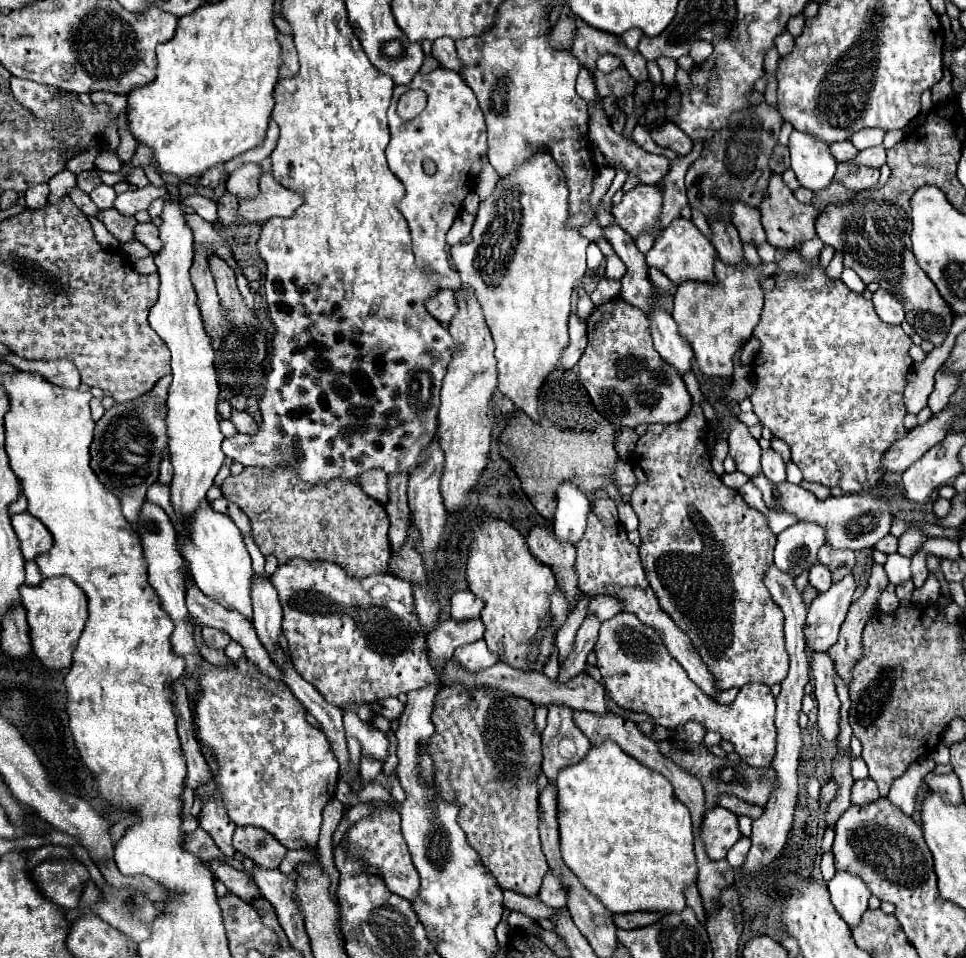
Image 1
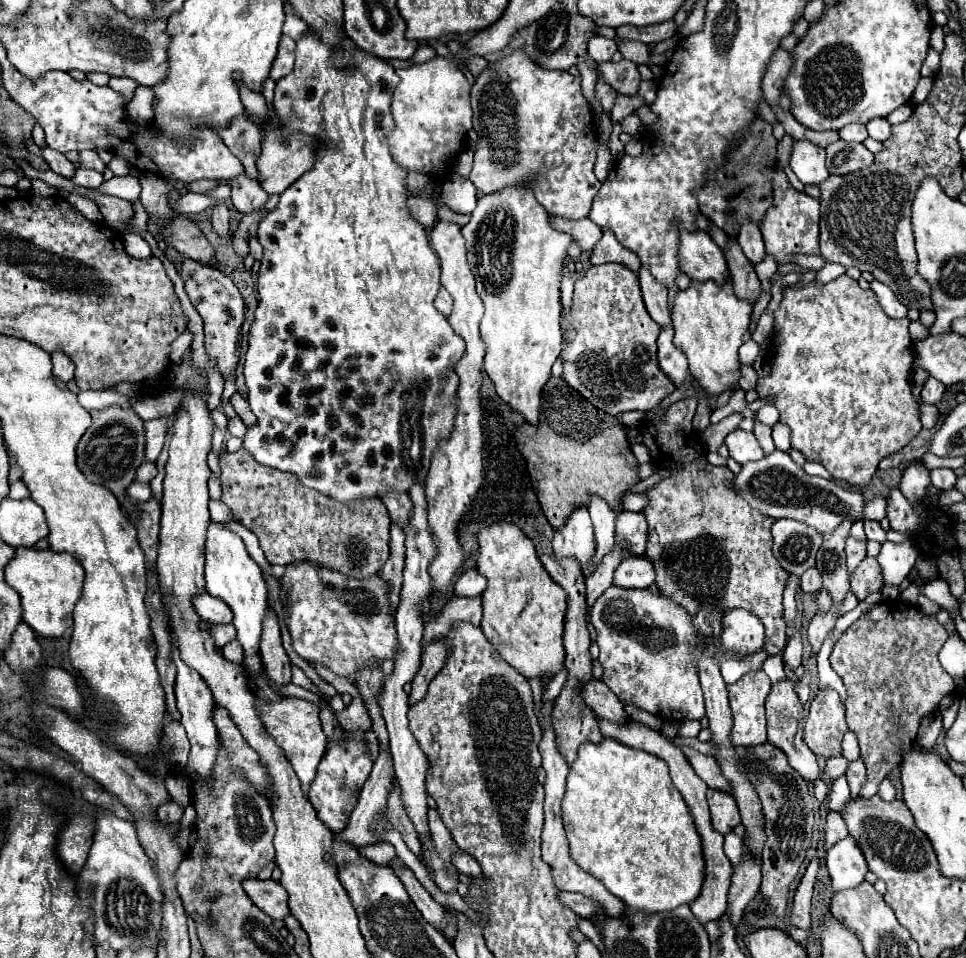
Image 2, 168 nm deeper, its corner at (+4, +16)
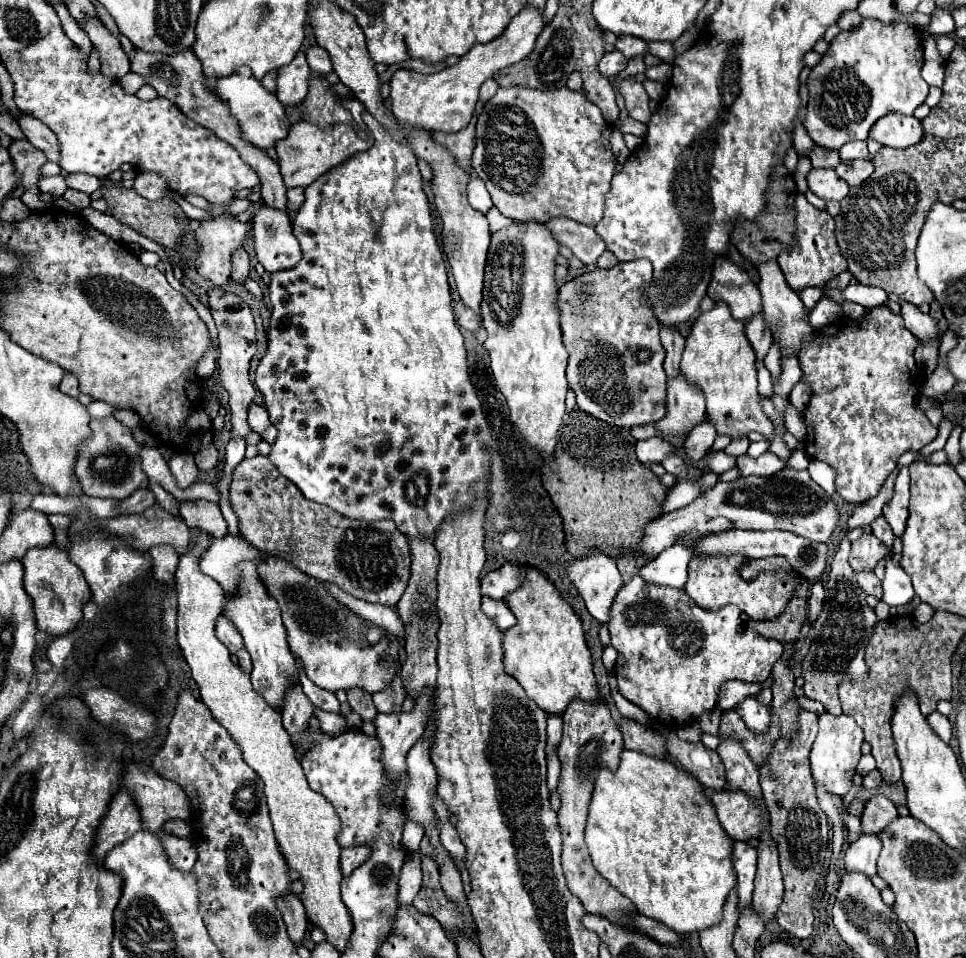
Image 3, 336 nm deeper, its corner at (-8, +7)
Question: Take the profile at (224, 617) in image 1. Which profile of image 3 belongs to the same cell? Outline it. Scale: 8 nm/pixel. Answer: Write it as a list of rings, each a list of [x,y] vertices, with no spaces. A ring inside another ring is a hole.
[[[225,615],[219,617],[217,621],[217,639],[231,651],[235,653],[241,647],[241,633],[237,633],[237,629],[233,629],[233,621],[227,621]]]

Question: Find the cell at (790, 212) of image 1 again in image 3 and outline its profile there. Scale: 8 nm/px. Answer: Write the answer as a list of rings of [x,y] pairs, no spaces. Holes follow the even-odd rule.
[[[803,193],[795,197],[795,221],[797,221],[797,245],[793,249],[785,249],[781,257],[777,257],[779,267],[793,291],[801,291],[803,287],[823,287],[831,277],[839,275],[847,269],[847,261],[841,255],[835,241],[835,223],[827,211],[813,207]]]

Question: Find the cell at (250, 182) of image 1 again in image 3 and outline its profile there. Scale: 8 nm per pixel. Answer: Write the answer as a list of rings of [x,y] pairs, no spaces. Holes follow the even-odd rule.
[[[261,203],[253,215],[253,241],[257,261],[269,273],[291,269],[301,259],[301,249],[291,233],[291,219],[287,211]]]

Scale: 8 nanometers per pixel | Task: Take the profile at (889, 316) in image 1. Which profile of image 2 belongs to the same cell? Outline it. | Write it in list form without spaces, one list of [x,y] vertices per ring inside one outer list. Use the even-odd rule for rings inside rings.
[[[873,280],[871,282],[871,290],[877,294],[885,314],[889,314],[891,318],[907,318],[907,308],[899,302],[899,298],[893,294],[893,290],[889,286],[885,286],[883,282]]]

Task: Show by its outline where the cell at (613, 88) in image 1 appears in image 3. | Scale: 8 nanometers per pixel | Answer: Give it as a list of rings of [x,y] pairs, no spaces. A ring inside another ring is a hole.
[[[625,77],[619,83],[619,93],[625,99],[627,113],[633,119],[641,121],[641,123],[649,123],[651,111],[649,111],[649,105],[647,105],[649,103],[649,95],[647,95],[645,87],[639,81],[635,81],[633,77]]]

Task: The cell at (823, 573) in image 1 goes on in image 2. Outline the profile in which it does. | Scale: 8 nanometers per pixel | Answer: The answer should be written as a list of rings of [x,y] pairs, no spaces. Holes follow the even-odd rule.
[[[809,568],[809,572],[801,576],[801,590],[817,592],[819,588],[821,588],[821,572],[817,572],[817,568]]]

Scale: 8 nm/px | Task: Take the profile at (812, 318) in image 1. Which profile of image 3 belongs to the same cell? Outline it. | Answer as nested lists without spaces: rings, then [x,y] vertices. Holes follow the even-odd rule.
[[[877,305],[865,311],[865,315],[861,315],[861,319],[843,319],[843,321],[835,321],[831,325],[827,325],[821,331],[815,331],[813,335],[813,345],[809,345],[809,349],[805,349],[805,353],[801,353],[799,357],[799,365],[803,371],[801,381],[805,381],[811,389],[811,401],[807,405],[807,409],[803,411],[803,419],[805,419],[805,427],[807,427],[807,455],[811,459],[819,459],[831,467],[837,469],[837,493],[849,501],[849,503],[865,503],[873,497],[877,497],[881,485],[885,483],[885,479],[889,477],[889,473],[897,467],[897,459],[907,453],[907,451],[921,451],[927,443],[931,443],[937,437],[937,427],[931,425],[931,421],[925,417],[925,413],[921,409],[917,409],[917,397],[921,395],[921,369],[917,367],[915,359],[913,359],[913,351],[919,345],[917,337],[913,337],[913,333],[909,333],[901,321],[901,315],[893,313],[887,305]]]

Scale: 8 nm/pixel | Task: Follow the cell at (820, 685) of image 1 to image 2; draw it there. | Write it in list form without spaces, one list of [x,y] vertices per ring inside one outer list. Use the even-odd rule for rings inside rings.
[[[821,690],[811,702],[803,742],[815,756],[825,760],[833,756],[841,756],[841,740],[847,732],[845,722],[845,706],[835,690]]]

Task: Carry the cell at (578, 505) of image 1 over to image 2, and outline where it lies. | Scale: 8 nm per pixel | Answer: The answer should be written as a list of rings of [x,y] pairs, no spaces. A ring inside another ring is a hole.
[[[577,508],[569,516],[565,528],[557,530],[553,536],[553,554],[555,558],[573,558],[579,562],[581,572],[591,564],[595,556],[595,534],[587,508]]]

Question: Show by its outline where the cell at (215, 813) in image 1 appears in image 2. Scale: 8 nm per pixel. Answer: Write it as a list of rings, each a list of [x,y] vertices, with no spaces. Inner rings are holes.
[[[173,644],[173,662],[177,666],[177,682],[175,682],[175,696],[177,696],[177,708],[181,712],[181,724],[187,730],[187,736],[191,740],[191,754],[189,754],[189,766],[201,774],[207,776],[215,764],[217,758],[217,728],[213,724],[213,696],[209,696],[209,688],[205,688],[205,682],[197,672],[193,672],[187,664],[181,664],[181,658],[177,656],[177,646]]]

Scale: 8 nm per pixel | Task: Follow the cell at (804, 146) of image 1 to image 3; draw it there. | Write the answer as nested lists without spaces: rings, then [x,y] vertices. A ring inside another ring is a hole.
[[[811,169],[807,183],[809,189],[825,201],[841,201],[845,193],[849,193],[849,185],[845,185],[833,169]]]

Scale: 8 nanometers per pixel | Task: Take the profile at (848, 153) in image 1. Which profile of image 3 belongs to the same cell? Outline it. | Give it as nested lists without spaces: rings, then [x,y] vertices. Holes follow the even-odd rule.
[[[813,147],[809,153],[809,159],[813,163],[813,167],[831,167],[835,169],[839,165],[839,153],[833,149],[821,149],[821,147]]]

